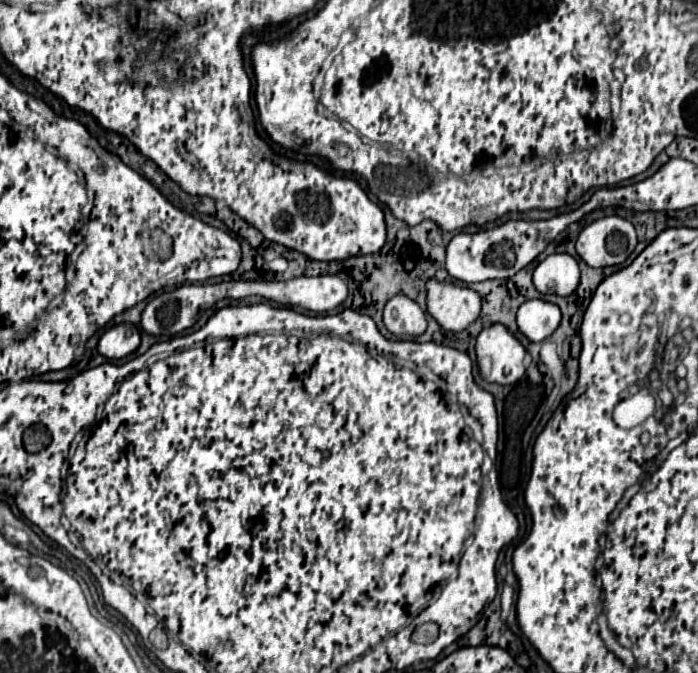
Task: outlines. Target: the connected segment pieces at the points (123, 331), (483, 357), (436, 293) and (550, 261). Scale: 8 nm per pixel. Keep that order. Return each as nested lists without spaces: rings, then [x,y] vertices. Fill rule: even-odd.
[[[133,323],[109,327],[99,339],[99,353],[109,359],[121,359],[139,347],[139,329]]]
[[[493,323],[477,335],[477,367],[485,381],[511,385],[525,373],[525,349],[519,339],[501,323]]]
[[[429,279],[427,287],[427,311],[435,321],[449,331],[463,331],[481,313],[481,297],[469,287],[455,283],[441,283]]]
[[[553,253],[535,267],[533,283],[539,293],[571,295],[579,285],[579,265],[569,253]]]

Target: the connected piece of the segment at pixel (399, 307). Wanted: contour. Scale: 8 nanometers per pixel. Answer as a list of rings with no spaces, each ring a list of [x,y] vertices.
[[[397,293],[387,301],[383,323],[395,335],[421,335],[427,329],[425,311],[403,293]]]

